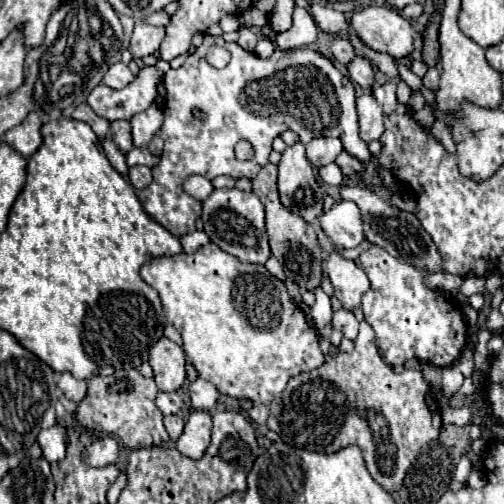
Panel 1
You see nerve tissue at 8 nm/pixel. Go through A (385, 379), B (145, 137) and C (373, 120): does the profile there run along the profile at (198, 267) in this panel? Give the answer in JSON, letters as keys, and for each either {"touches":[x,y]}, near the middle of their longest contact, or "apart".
{"A":{"touches":[294,376]},"B":"apart","C":"apart"}

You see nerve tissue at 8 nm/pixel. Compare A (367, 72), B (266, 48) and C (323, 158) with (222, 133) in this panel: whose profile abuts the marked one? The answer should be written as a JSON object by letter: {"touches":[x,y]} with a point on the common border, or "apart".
{"A":{"touches":[349,77]},"B":{"touches":[264,58]},"C":{"touches":[328,135]}}

